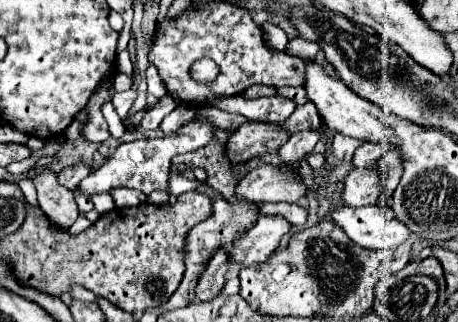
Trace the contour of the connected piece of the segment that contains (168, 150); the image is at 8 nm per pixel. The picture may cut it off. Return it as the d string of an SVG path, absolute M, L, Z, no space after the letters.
M194 117L190 123L186 123L184 127L180 127L176 133L162 137L162 139L140 139L140 141L130 141L130 143L122 143L114 155L108 157L108 161L96 169L90 177L86 177L86 181L82 181L82 185L78 185L86 195L90 193L104 193L110 191L114 187L130 187L130 189L138 189L144 195L150 195L154 191L168 191L168 181L170 181L170 159L178 153L188 153L188 151L196 151L204 145L208 145L212 141L212 123L206 123L206 119L202 117Z

